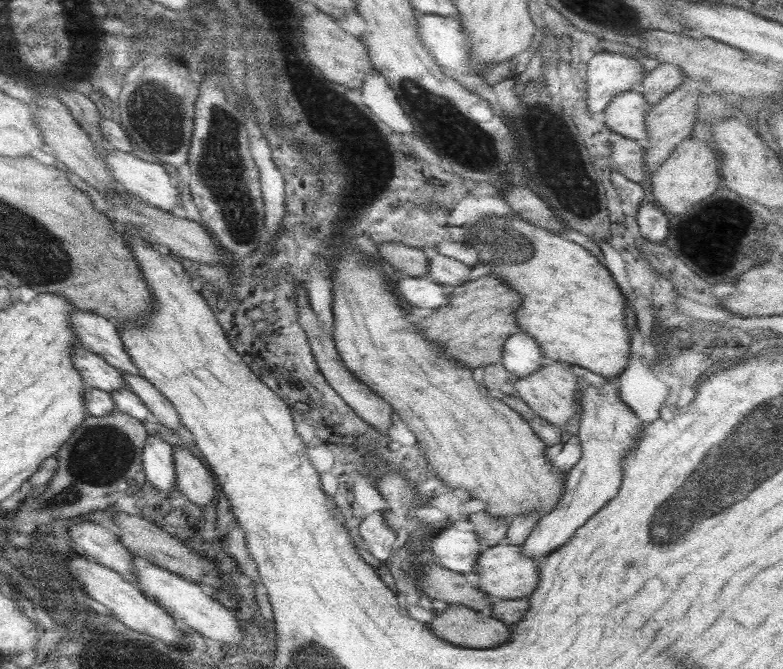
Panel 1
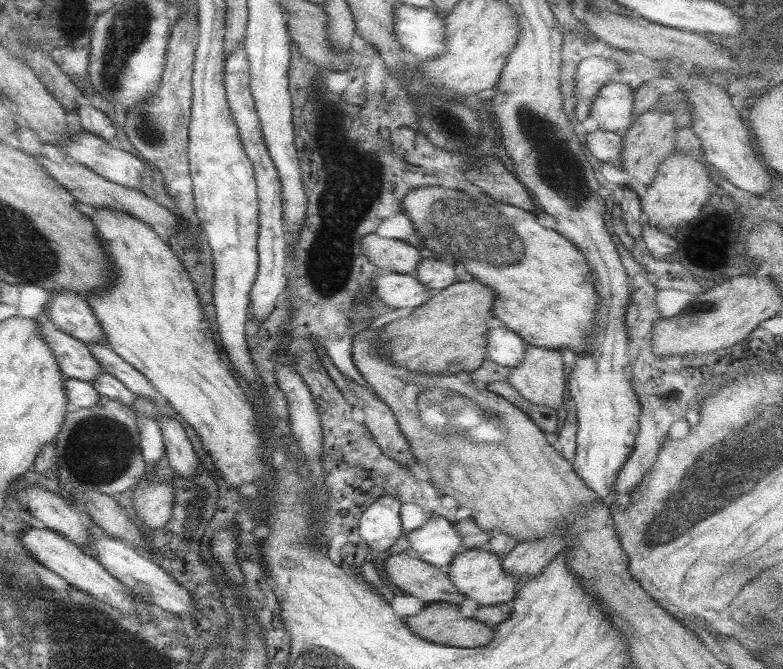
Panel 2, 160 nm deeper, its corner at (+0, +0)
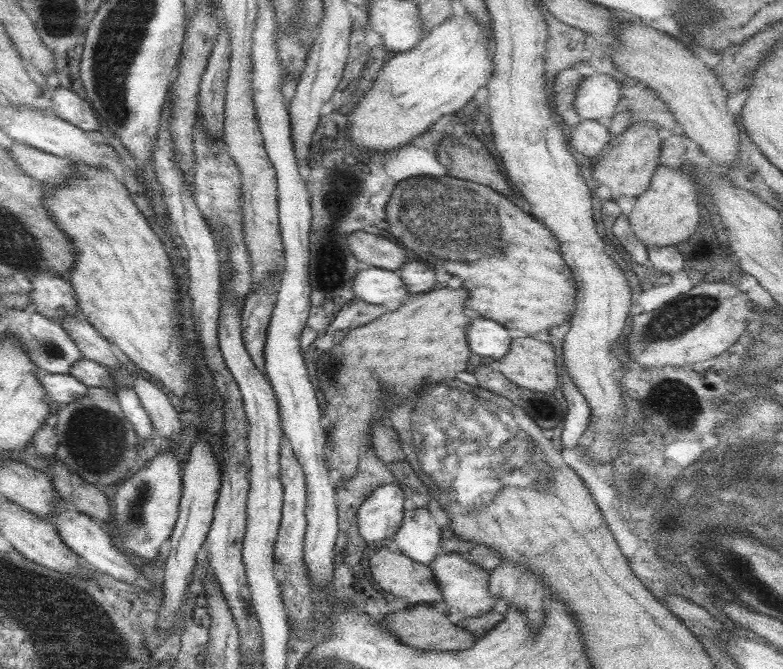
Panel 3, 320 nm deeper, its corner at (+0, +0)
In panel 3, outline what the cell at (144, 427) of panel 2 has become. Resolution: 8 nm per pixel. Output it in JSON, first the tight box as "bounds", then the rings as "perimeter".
{"bounds":[113,386,153,442],"perimeter":[[[116,386],[116,389],[113,392],[126,421],[132,426],[139,442],[147,440],[153,434],[151,432],[151,423],[145,409],[141,407],[137,395],[135,395],[132,388],[127,386]]]}

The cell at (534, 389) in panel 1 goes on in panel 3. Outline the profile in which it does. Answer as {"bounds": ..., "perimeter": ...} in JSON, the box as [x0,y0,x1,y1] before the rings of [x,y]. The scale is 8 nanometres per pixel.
{"bounds":[491,334,559,393],"perimeter":[[[513,334],[507,352],[498,361],[494,361],[491,367],[517,386],[546,393],[557,386],[558,355],[559,351],[543,338]]]}

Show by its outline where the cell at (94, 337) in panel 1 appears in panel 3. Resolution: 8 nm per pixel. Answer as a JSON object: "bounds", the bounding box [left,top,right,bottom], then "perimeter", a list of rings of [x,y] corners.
{"bounds":[28,272,77,323],"perimeter":[[[51,272],[33,274],[28,280],[31,282],[28,294],[37,314],[58,323],[63,318],[77,318],[75,295],[69,282]]]}

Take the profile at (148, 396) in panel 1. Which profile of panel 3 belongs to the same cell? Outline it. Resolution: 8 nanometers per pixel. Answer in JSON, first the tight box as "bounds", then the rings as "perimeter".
{"bounds":[59,318,119,369],"perimeter":[[[63,318],[59,324],[83,358],[92,360],[105,368],[114,369],[119,366],[107,346],[107,341],[99,336],[87,322],[78,318]]]}

